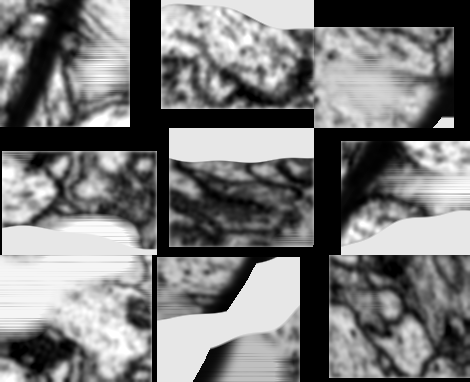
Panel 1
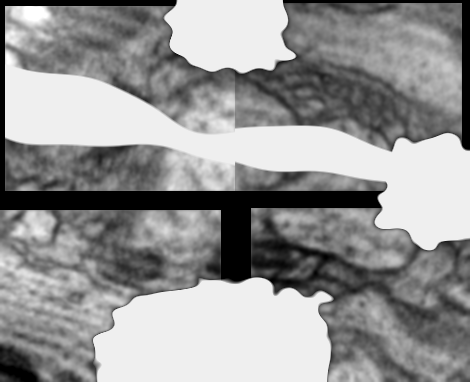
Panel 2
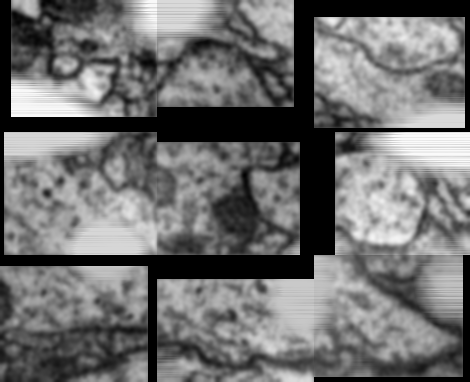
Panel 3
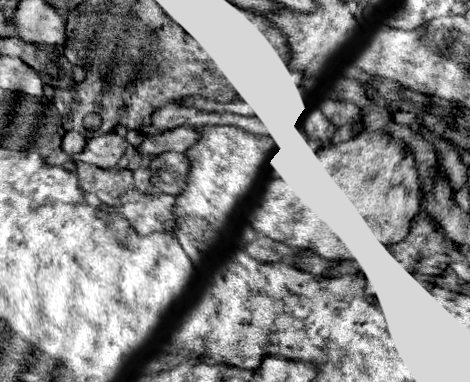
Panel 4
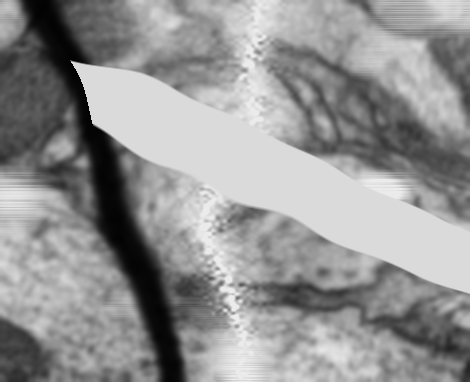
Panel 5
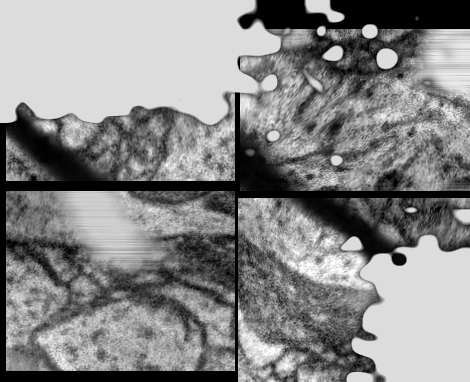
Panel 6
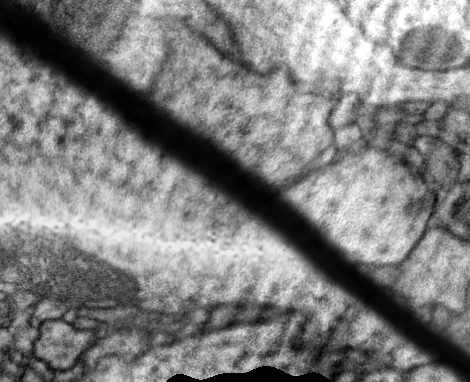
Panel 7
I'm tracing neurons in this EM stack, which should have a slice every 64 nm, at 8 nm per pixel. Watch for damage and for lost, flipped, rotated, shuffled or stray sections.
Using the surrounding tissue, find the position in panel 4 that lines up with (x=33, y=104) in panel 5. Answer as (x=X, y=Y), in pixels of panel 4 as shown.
(x=34, y=118)

